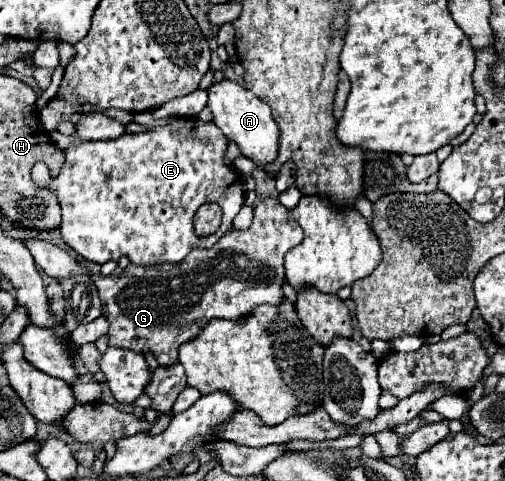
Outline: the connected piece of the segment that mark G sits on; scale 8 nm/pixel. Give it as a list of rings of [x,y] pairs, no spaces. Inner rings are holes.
[[[263,198],[253,206],[253,220],[247,230],[229,230],[217,246],[209,250],[193,250],[183,262],[177,266],[133,266],[129,264],[119,274],[103,276],[103,274],[91,274],[77,258],[73,258],[69,252],[43,242],[43,240],[29,240],[25,246],[31,250],[35,264],[49,274],[51,278],[63,278],[63,276],[77,276],[87,274],[93,278],[97,292],[103,302],[103,316],[109,320],[109,346],[119,346],[133,352],[151,352],[159,366],[173,366],[177,364],[177,348],[185,342],[191,342],[199,332],[201,326],[209,324],[215,318],[223,320],[243,320],[247,318],[253,308],[259,304],[277,304],[283,302],[283,284],[285,284],[285,270],[283,270],[283,256],[289,248],[297,246],[303,240],[303,230],[289,218],[287,208],[277,198]]]

